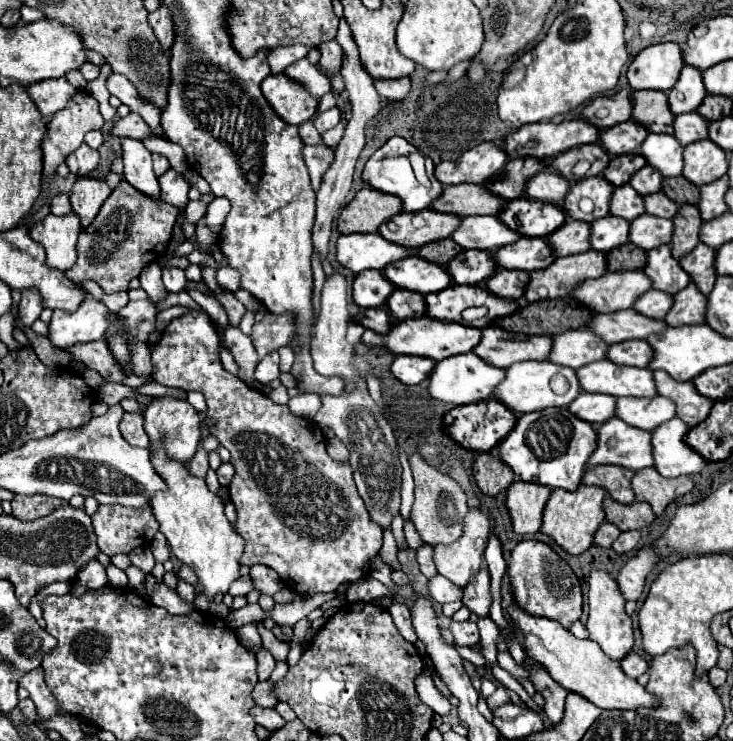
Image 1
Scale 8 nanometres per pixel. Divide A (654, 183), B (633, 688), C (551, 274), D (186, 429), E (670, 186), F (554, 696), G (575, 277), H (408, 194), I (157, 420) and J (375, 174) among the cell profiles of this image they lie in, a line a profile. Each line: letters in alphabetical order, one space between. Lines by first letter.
A
B
C G
D I
E
F
H J

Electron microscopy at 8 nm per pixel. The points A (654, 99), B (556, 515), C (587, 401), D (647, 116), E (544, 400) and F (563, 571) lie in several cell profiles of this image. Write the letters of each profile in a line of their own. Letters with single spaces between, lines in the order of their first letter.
A D
B
C
E
F

